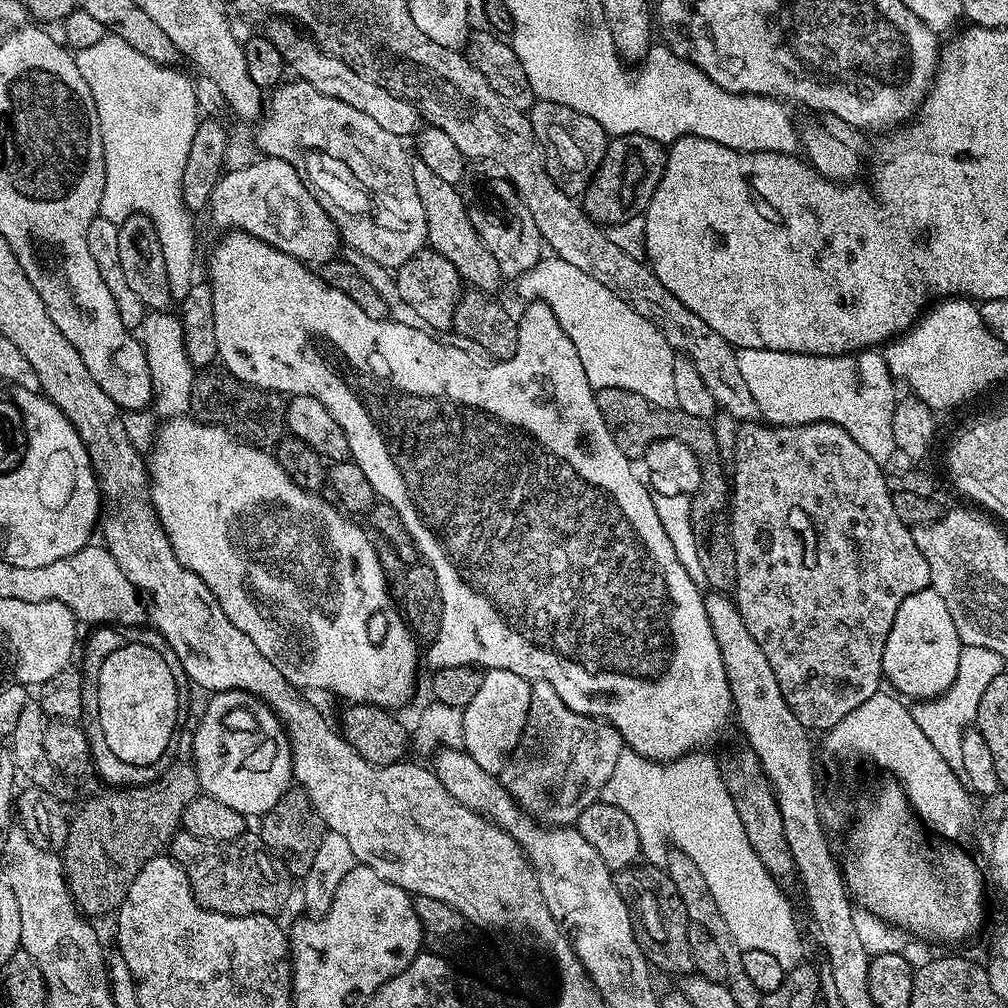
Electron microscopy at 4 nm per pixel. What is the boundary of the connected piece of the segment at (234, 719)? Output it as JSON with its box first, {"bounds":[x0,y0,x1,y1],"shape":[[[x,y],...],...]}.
{"bounds":[192,690,293,818],"shape":[[[226,690],[211,697],[208,709],[200,720],[200,725],[192,732],[192,763],[196,766],[200,791],[205,796],[218,798],[218,802],[238,810],[246,818],[260,818],[286,792],[293,783],[292,751],[288,736],[280,719],[268,709],[258,696],[240,690]]]}

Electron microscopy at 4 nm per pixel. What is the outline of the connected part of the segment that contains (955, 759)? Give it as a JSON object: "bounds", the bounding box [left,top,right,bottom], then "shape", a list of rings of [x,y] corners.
{"bounds":[911,646,1005,770],"shape":[[[986,646],[961,647],[958,672],[948,689],[941,696],[911,705],[914,722],[918,722],[922,734],[930,738],[930,743],[946,761],[946,766],[957,770],[962,766],[962,738],[975,721],[978,702],[982,702],[982,693],[986,686],[990,686],[993,678],[998,678],[998,674],[1005,670],[1005,657],[994,654],[994,650],[986,650]]]}

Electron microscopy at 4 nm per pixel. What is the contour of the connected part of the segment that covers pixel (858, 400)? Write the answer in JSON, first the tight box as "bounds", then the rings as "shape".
{"bounds":[737,348,898,462],"shape":[[[741,348],[737,351],[738,370],[742,370],[742,378],[750,394],[754,394],[754,402],[760,407],[760,416],[769,425],[778,424],[813,424],[826,421],[836,424],[870,458],[887,462],[897,451],[891,419],[898,401],[898,394],[892,389],[894,379],[889,372],[883,357],[872,350],[861,350],[855,354],[842,356],[807,356],[793,352],[779,352],[778,350],[758,350],[757,348]]]}

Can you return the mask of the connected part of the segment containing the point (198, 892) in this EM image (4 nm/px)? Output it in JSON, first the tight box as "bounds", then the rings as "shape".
{"bounds":[170,830,293,918],"shape":[[[180,830],[172,838],[170,855],[173,860],[178,862],[178,866],[182,866],[196,901],[211,912],[227,916],[270,916],[276,918],[279,917],[279,912],[287,906],[288,899],[292,896],[293,877],[283,861],[268,850],[259,835],[245,834],[226,842],[214,842],[213,840],[194,838],[194,834]]]}

